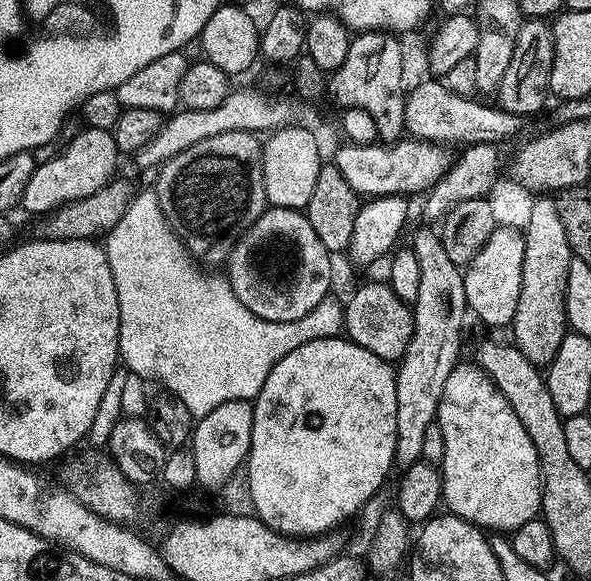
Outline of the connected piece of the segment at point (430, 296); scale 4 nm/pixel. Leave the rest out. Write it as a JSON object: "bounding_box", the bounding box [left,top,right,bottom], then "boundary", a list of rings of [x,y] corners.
{"bounding_box":[394,232,468,471],"boundary":[[[436,232],[421,233],[411,242],[411,248],[419,264],[419,288],[411,305],[411,341],[395,371],[397,377],[394,466],[401,471],[409,469],[422,458],[424,433],[436,420],[444,384],[461,359],[461,331],[468,312],[464,274],[460,266],[448,258],[440,236]]]}

